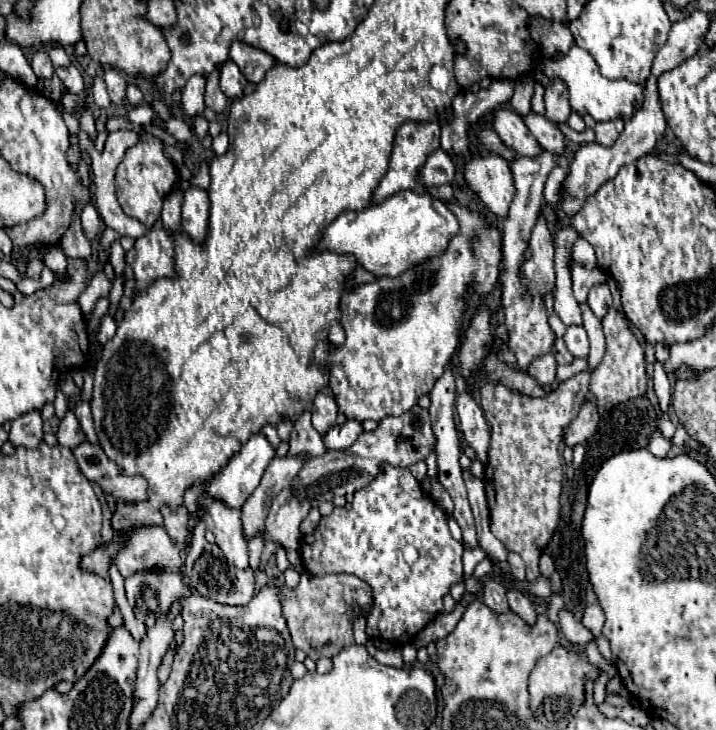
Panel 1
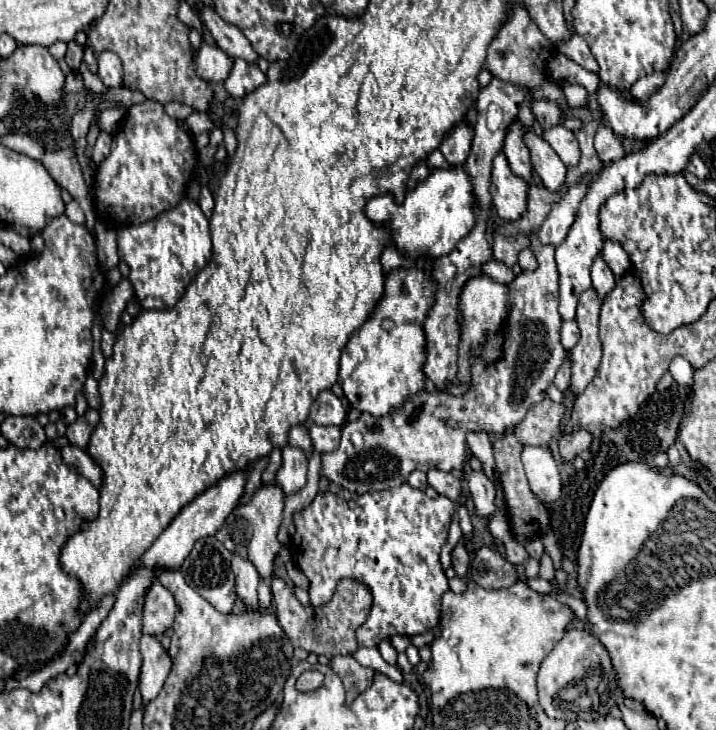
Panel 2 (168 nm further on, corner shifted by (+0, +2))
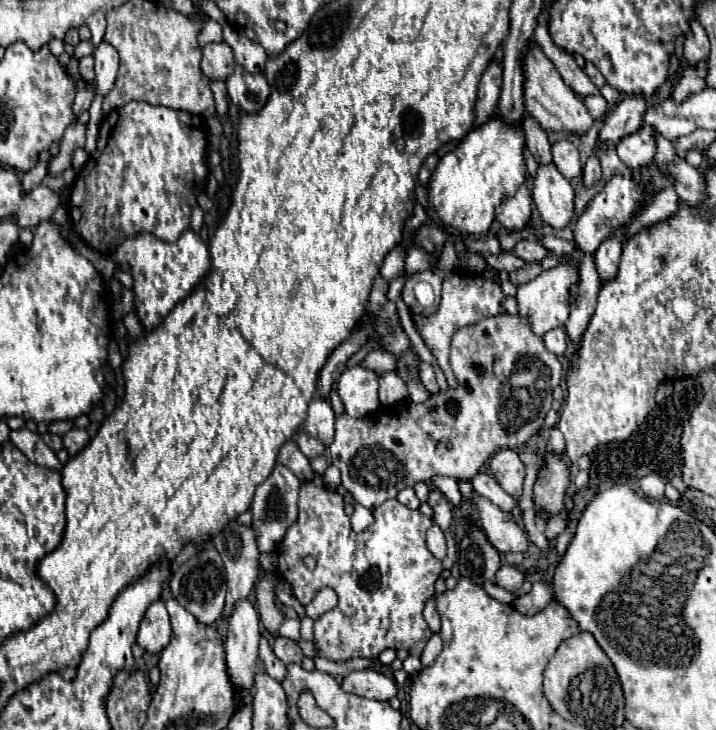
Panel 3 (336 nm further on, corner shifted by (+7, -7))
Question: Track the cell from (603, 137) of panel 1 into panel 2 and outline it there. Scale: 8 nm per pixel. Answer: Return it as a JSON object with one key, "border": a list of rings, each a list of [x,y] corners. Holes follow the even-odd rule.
{"border":[[[599,126],[595,134],[595,150],[603,164],[611,164],[627,154],[621,138],[609,126]]]}

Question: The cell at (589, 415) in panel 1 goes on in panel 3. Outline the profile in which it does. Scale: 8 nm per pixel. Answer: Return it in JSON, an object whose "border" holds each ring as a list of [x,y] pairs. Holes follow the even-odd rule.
{"border":[[[550,457],[546,467],[540,469],[534,483],[532,501],[534,509],[542,509],[548,517],[554,517],[564,507],[564,493],[568,487],[568,467],[560,457]]]}

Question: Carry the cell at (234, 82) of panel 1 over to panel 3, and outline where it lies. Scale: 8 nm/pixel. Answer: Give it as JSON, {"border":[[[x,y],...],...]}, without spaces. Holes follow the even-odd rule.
{"border":[[[236,65],[236,71],[226,79],[226,87],[230,101],[250,115],[260,113],[270,95],[264,73],[248,73],[242,65]]]}

